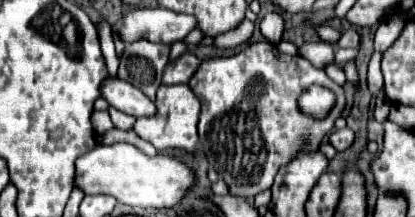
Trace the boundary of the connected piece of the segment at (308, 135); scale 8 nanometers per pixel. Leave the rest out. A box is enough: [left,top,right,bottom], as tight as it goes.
[188,42,346,198]

